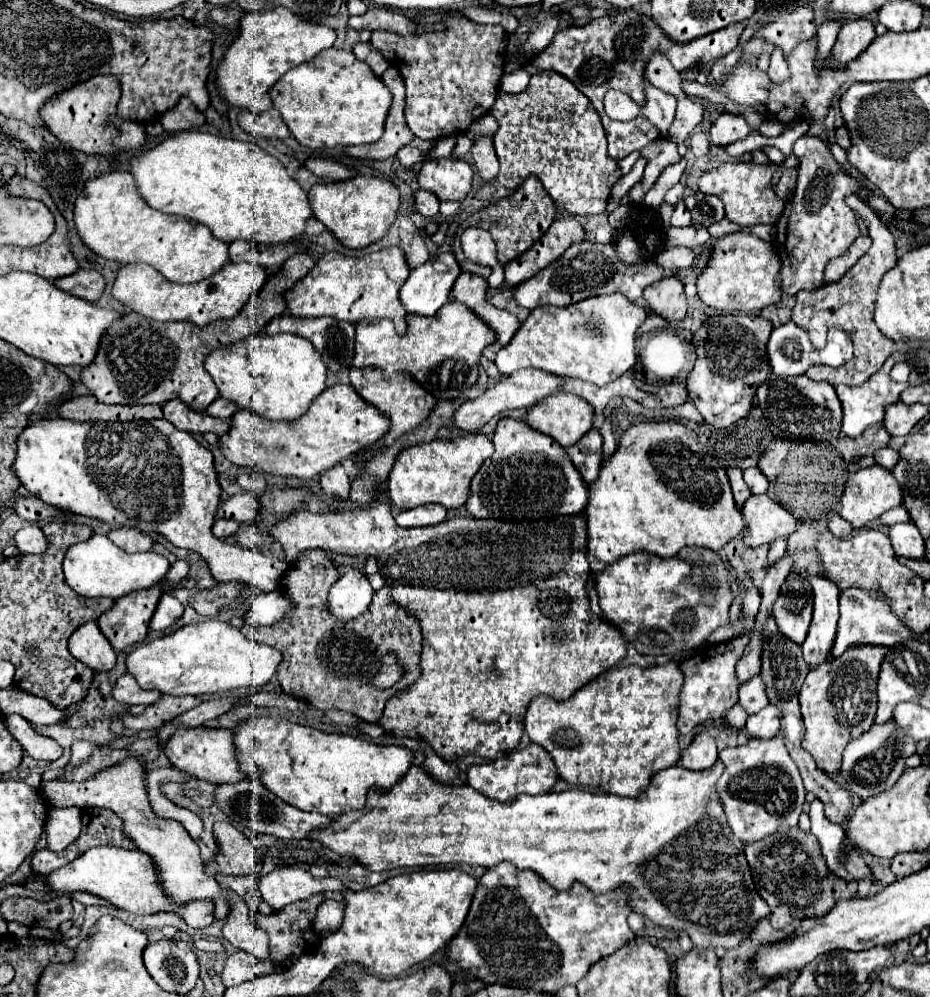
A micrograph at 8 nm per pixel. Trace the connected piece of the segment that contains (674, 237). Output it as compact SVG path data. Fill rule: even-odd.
M668 228L666 230L666 246L686 246L686 248L694 248L694 246L702 246L710 240L710 234L706 228Z

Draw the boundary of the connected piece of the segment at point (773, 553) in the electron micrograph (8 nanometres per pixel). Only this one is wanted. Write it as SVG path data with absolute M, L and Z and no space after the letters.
M779 537L779 538L777 538L776 540L774 540L773 546L772 546L772 543L771 543L771 545L770 545L770 550L769 550L769 553L768 553L768 565L767 565L767 567L766 567L764 570L762 570L762 573L766 573L766 572L767 572L767 568L768 568L772 563L774 563L775 561L777 561L778 559L780 559L781 557L784 556L784 554L785 554L785 552L786 552L786 548L787 548L787 541L788 541L788 538L787 538L787 537Z

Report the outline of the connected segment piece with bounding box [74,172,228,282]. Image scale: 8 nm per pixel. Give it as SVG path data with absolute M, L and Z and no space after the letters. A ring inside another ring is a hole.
M108 172L86 182L82 194L74 202L74 226L80 240L98 256L120 264L144 262L156 268L170 282L200 282L218 272L228 262L228 244L214 238L212 232L198 222L190 222L180 216L168 216L150 208L134 188L130 172Z

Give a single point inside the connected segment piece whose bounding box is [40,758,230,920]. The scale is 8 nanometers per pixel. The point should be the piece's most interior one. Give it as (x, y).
(121, 789)

